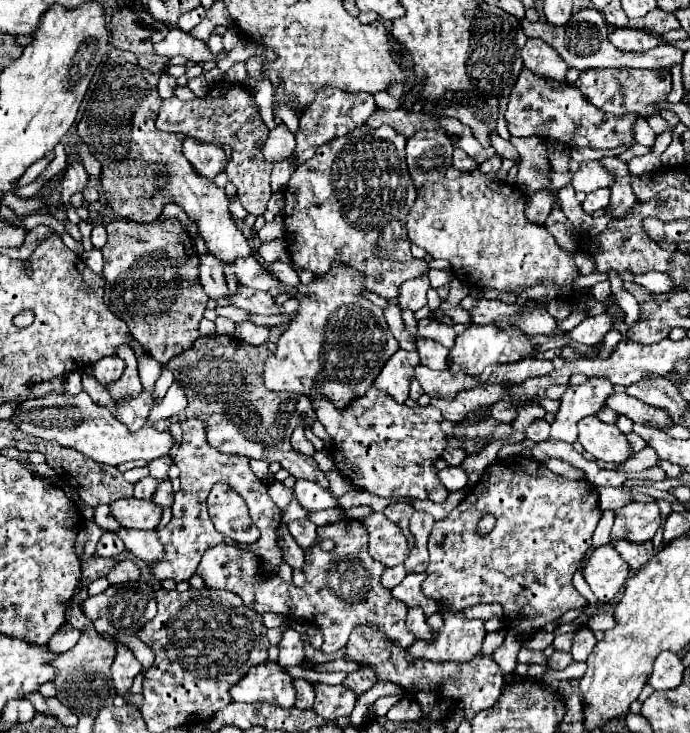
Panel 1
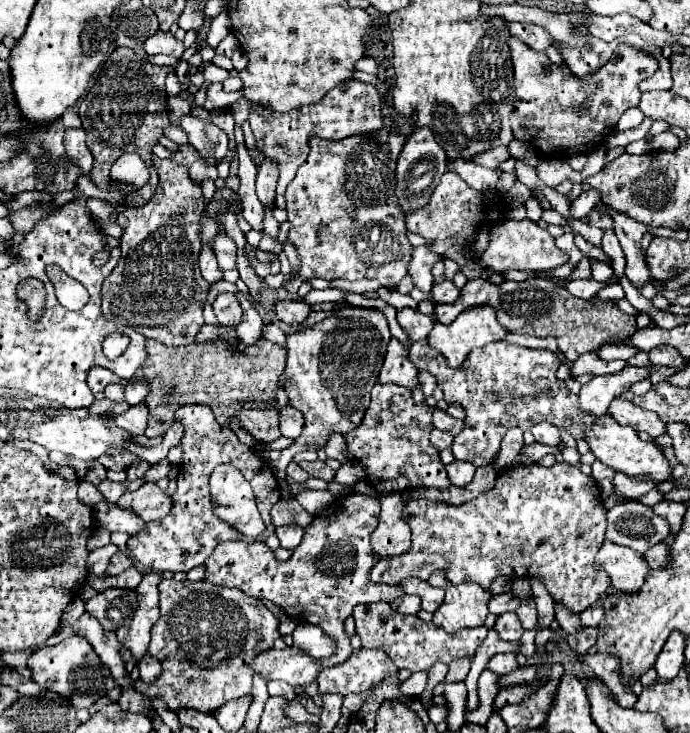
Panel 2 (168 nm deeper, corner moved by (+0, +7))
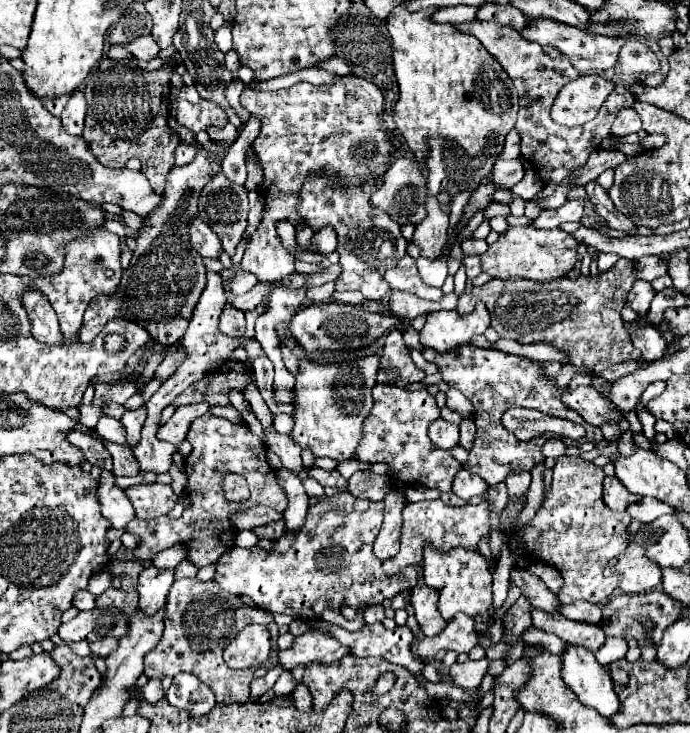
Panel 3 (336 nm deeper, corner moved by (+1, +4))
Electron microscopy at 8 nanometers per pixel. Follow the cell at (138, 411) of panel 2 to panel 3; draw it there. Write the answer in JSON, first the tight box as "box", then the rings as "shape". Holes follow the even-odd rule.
{"box":[121,406,147,446],"shape":[[[145,406],[143,408],[137,408],[137,410],[129,410],[123,414],[121,422],[127,430],[127,444],[129,446],[137,446],[137,442],[141,440],[141,428],[143,428],[143,422],[147,418],[147,410]]]}

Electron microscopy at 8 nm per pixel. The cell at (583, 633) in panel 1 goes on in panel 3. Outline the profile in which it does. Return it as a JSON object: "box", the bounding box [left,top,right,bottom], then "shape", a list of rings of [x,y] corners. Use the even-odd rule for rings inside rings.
{"box":[511,568,559,612],"shape":[[[511,568],[511,586],[517,586],[535,608],[541,608],[545,612],[557,612],[559,600],[555,594],[549,592],[549,588],[543,584],[543,580],[535,574],[531,574],[527,568]]]}

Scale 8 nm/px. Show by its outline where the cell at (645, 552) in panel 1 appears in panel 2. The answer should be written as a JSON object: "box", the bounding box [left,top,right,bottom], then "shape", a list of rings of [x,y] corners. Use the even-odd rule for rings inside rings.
{"box":[644,543,668,569],"shape":[[[658,543],[658,545],[650,547],[650,551],[646,551],[644,559],[650,565],[650,569],[662,569],[662,567],[666,567],[666,563],[668,563],[666,545],[664,543]]]}

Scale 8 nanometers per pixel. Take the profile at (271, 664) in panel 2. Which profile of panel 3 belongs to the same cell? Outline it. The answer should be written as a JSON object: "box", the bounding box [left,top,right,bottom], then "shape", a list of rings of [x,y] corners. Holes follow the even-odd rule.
{"box":[279,630,349,670],"shape":[[[307,630],[305,634],[297,636],[293,648],[279,652],[279,662],[285,670],[293,670],[297,664],[307,666],[313,660],[321,662],[335,662],[349,654],[347,646],[333,640],[329,634],[321,634],[321,630]]]}

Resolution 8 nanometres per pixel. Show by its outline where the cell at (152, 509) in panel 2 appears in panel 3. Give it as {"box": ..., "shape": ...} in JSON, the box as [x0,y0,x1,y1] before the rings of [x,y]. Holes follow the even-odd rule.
{"box":[127,484,177,520],"shape":[[[137,484],[127,488],[127,496],[135,508],[135,516],[141,520],[151,520],[165,516],[177,504],[177,494],[167,484]]]}

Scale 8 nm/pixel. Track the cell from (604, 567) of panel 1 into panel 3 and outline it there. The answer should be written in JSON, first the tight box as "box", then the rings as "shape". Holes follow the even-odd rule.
{"box":[605,542,661,594],"shape":[[[633,542],[623,554],[609,560],[609,566],[605,566],[607,576],[615,572],[623,574],[619,588],[627,594],[649,592],[661,584],[661,566],[657,566],[641,546],[633,546]]]}

